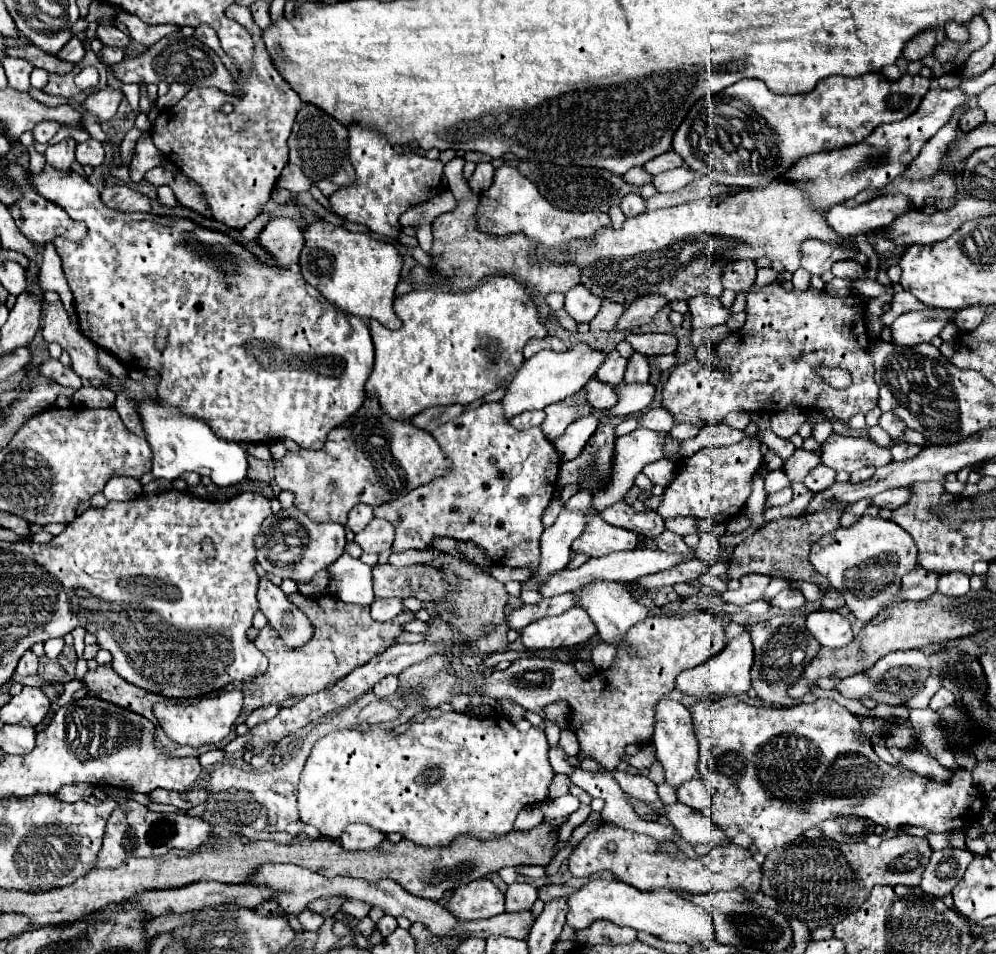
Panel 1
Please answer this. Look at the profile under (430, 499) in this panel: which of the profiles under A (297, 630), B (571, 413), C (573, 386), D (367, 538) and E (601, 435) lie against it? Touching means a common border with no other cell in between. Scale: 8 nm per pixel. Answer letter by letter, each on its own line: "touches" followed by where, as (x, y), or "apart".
A: apart
B: touches (545, 434)
C: touches (503, 412)
D: touches (392, 526)
E: touches (557, 475)

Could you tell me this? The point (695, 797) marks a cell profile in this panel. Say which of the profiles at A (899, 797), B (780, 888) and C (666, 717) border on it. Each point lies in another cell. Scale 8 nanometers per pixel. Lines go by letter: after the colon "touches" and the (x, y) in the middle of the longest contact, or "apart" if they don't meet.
A: touches (708, 791)
B: apart
C: touches (686, 780)

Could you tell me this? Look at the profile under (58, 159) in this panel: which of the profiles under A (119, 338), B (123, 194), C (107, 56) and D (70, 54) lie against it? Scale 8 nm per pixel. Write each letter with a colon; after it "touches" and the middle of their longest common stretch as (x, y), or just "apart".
A: touches (58, 171)
B: apart
C: apart
D: apart

